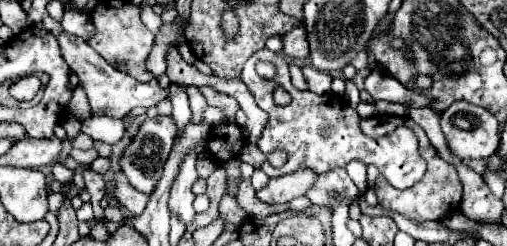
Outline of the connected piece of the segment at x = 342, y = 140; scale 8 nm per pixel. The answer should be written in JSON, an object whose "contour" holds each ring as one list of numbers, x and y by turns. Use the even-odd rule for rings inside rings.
{"contour":[[262,48,250,56,250,60,244,64,244,70,240,74,240,80,248,86,252,92,256,104,268,112,268,124,262,130,262,136,258,140,258,148,264,154,270,154,276,148,282,148,288,152,288,162,282,168,272,168,268,162,260,166,260,170,268,178,284,176,290,172,296,172,300,168,314,170,316,174,324,174,332,168,346,168,348,162,360,160,364,164,374,164,382,172,386,180,394,187,400,190,406,190,414,186,416,182,422,180,426,172,426,162,418,152,418,138,410,128,404,126,398,127,391,135,376,138,370,138,362,134,360,130,360,116,354,108,350,108,348,100,338,94,314,94,310,90,302,92,292,86,290,82,290,72,288,72,288,60,280,52,272,52,268,48],[260,60,268,60,276,64,278,76,274,80,262,80,254,66],[276,86,282,86,290,96,292,102,286,106,278,106,272,98,272,92]]}

